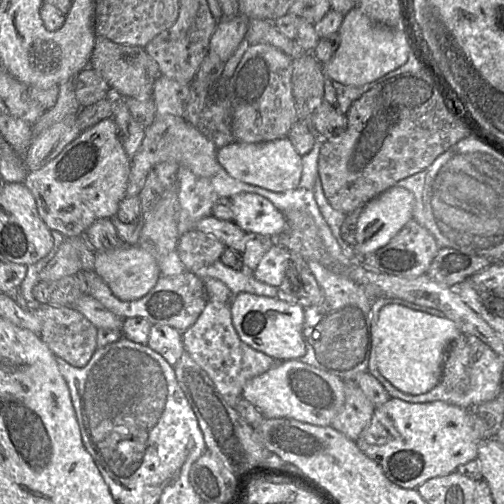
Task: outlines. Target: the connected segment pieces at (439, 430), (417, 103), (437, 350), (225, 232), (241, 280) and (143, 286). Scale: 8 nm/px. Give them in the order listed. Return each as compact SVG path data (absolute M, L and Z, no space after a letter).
M390 398L374 409L370 422L355 442L366 456L379 464L390 481L402 488L417 489L428 479L448 475L455 472L460 465L477 458L481 437L471 426L471 414L469 409L443 401L409 403Z
M427 64L418 72L401 74L365 92L351 104L346 117L346 130L339 136L327 138L318 158L318 178L324 195L334 209L345 215L365 206L400 180L427 168L461 139L476 135L442 79Z
M388 304L381 308L376 323L371 325L371 353L375 354L380 374L396 389L420 395L440 383L447 349L461 334L456 324L446 317Z
M209 216L198 221L195 230L213 235L227 248L235 249L241 254L245 250L245 236L247 233L233 221Z
M219 259L194 272L199 278L214 278L224 283L232 295L247 292L259 296L276 297L279 288L257 280L247 269L234 270Z
M125 245L119 249L96 252L94 272L98 274L122 301L134 301L146 296L157 284L161 270L155 257L136 245Z

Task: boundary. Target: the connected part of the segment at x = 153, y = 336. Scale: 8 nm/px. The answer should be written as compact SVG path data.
M164 324L152 325L147 346L163 356L172 367L185 352L182 332Z

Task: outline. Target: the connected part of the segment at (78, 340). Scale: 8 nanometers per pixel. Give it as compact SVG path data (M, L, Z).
M35 305L42 317L39 336L54 354L74 367L82 368L92 358L97 349L98 328L74 307Z

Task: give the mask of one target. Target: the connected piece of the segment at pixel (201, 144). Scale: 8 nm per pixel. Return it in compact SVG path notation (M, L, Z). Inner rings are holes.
M165 115L159 117L146 128L145 137L136 154L131 159L130 174L126 197L134 197L143 188L148 173L159 163L175 161L187 166L196 176L212 177L219 169L223 169L217 161L217 147L184 117Z

